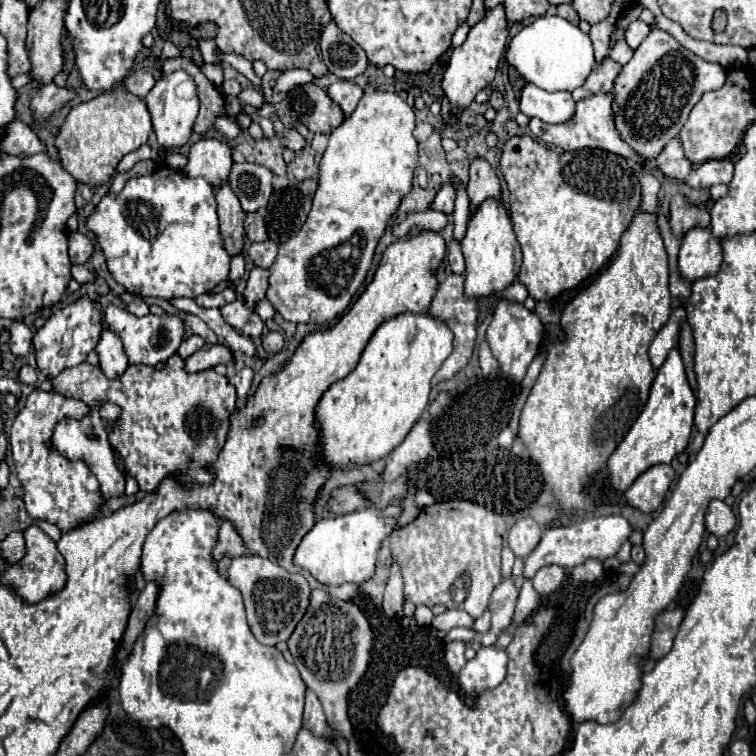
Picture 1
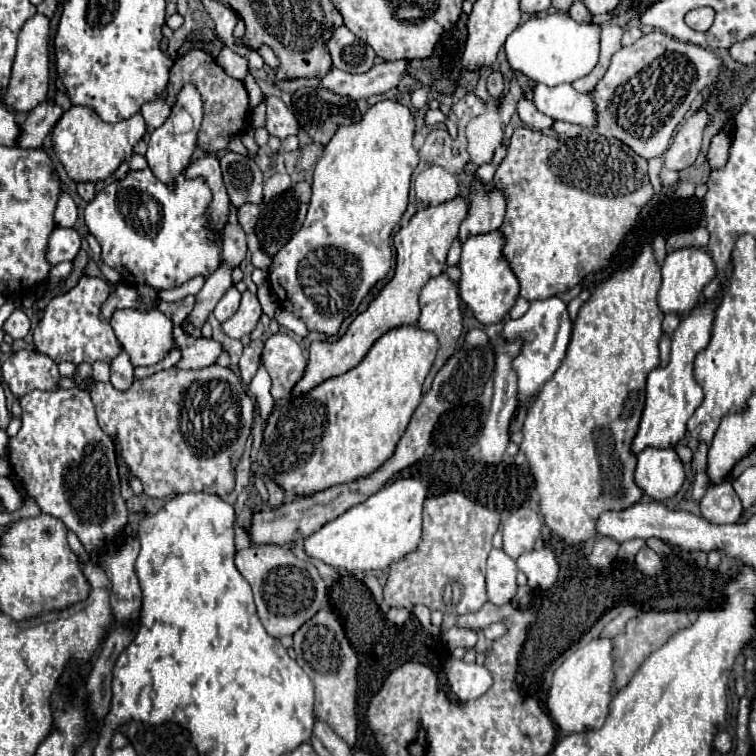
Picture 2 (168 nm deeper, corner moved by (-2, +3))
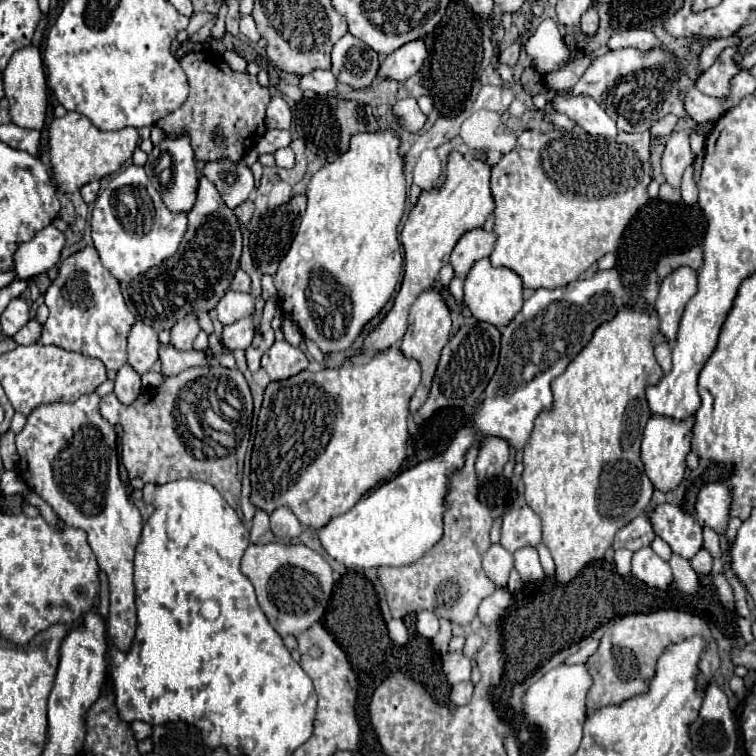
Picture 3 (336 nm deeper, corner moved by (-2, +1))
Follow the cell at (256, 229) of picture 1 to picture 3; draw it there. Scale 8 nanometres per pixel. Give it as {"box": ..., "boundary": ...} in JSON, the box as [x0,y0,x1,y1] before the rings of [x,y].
{"box":[233,201,255,223],"boundary":[[[245,201],[245,203],[241,203],[239,207],[235,207],[233,211],[235,211],[235,215],[237,215],[237,219],[241,221],[241,223],[249,223],[249,219],[251,219],[251,215],[253,215],[253,209],[255,209],[255,205],[253,205],[253,201]]]}

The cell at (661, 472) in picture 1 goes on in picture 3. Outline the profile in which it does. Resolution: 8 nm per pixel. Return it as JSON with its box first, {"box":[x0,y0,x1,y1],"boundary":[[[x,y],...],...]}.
{"box":[641,415,695,491],"boundary":[[[651,415],[651,419],[645,425],[643,441],[641,441],[641,461],[645,463],[645,471],[655,485],[655,489],[671,491],[675,489],[685,473],[685,457],[691,451],[691,439],[693,439],[693,425],[695,417],[687,419],[673,419],[665,415]]]}

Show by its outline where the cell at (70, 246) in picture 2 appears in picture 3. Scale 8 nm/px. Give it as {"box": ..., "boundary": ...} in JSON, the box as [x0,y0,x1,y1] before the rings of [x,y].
{"box":[13,225,65,279],"boundary":[[[53,225],[43,227],[31,241],[19,243],[13,253],[17,279],[27,279],[45,273],[47,269],[57,265],[63,245],[65,235]]]}

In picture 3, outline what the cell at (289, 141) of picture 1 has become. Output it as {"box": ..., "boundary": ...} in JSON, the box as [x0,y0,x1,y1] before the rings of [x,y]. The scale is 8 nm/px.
{"box":[265,97,291,129],"boundary":[[[271,97],[271,103],[267,107],[265,123],[269,129],[289,129],[291,125],[291,111],[283,97]]]}

